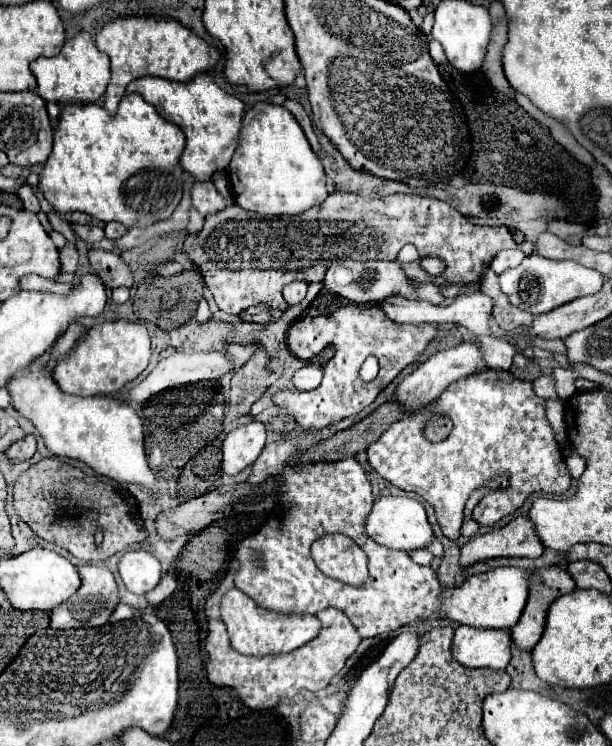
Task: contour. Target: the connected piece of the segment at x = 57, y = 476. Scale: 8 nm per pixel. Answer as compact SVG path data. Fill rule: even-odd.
M48 457L48 471L27 470L19 477L14 486L14 509L17 515L42 539L64 547L68 553L72 553L78 559L84 561L100 561L106 559L130 545L142 543L146 539L146 531L142 531L128 515L128 505L120 499L120 495L114 491L114 487L110 483L104 483L102 479L94 477L92 479L84 479L86 475L68 465L66 461L58 459L58 457ZM96 527L104 529L104 543L96 545L94 543L94 531Z

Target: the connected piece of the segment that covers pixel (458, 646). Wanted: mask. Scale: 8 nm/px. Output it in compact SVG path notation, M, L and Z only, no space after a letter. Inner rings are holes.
M458 625L452 641L452 657L468 669L504 669L510 661L508 629L476 629Z

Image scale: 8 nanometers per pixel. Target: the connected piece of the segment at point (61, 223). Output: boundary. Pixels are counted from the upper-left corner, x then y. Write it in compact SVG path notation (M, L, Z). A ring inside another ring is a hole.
M50 211L48 213L48 219L50 219L50 225L52 225L52 229L54 231L58 231L58 233L62 233L64 237L66 237L66 241L68 243L76 243L76 235L68 229L68 223L56 213L56 211Z

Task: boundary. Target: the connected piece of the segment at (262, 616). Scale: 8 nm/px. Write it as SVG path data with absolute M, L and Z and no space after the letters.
M230 589L220 603L222 621L228 627L230 643L232 647L242 655L254 655L264 657L272 653L290 653L304 643L310 643L322 629L322 623L316 617L310 615L280 615L266 609L260 609L248 595L244 595L240 589Z

